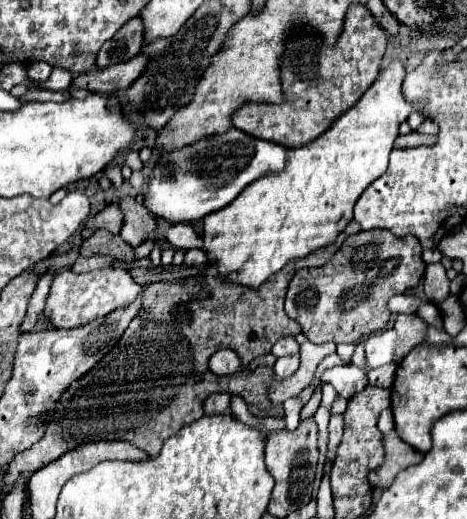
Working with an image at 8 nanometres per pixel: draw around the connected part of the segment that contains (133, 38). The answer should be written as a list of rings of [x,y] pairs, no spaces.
[[[134,17],[122,29],[118,29],[118,33],[110,41],[102,45],[96,57],[96,65],[108,67],[114,63],[130,61],[140,53],[142,45],[144,45],[144,23],[140,17]]]

